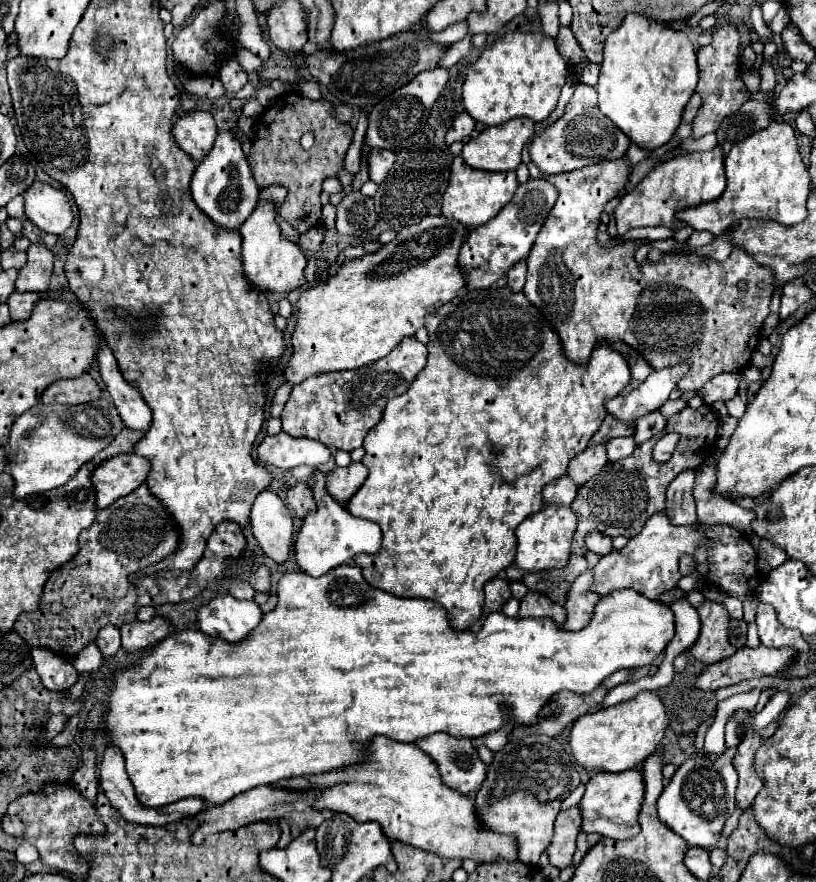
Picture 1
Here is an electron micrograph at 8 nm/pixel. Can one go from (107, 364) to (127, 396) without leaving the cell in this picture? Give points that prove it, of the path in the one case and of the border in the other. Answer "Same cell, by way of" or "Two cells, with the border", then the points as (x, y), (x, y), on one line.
Same cell, by way of (109, 376), (128, 395)

